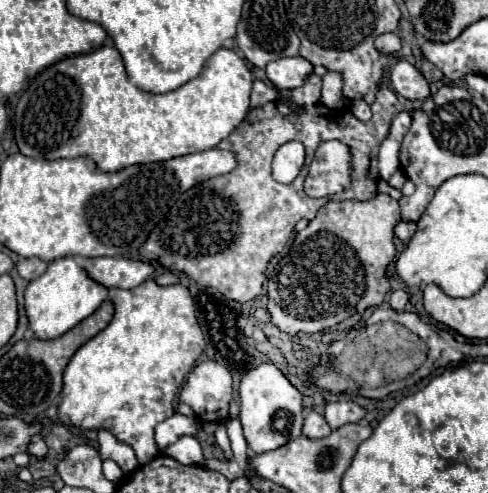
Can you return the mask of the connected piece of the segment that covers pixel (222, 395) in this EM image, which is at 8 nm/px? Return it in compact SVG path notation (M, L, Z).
M215 360L197 364L187 376L179 400L191 406L195 416L203 422L225 422L233 400L231 372Z

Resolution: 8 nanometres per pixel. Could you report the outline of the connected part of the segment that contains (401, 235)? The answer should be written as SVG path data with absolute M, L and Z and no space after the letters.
M401 220L397 226L395 226L395 236L403 242L409 242L409 238L413 236L413 232L417 230L415 222L413 220Z

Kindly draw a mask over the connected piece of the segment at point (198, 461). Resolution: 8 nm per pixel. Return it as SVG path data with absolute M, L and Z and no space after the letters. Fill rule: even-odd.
M193 436L179 438L175 444L165 448L161 454L167 454L167 456L175 458L181 464L191 464L191 466L203 466L205 464L201 446L199 446L199 442Z

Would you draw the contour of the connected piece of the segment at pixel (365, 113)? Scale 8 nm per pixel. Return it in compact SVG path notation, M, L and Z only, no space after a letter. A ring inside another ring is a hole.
M353 100L351 102L351 112L359 118L359 120L369 120L371 118L371 108L365 100Z

